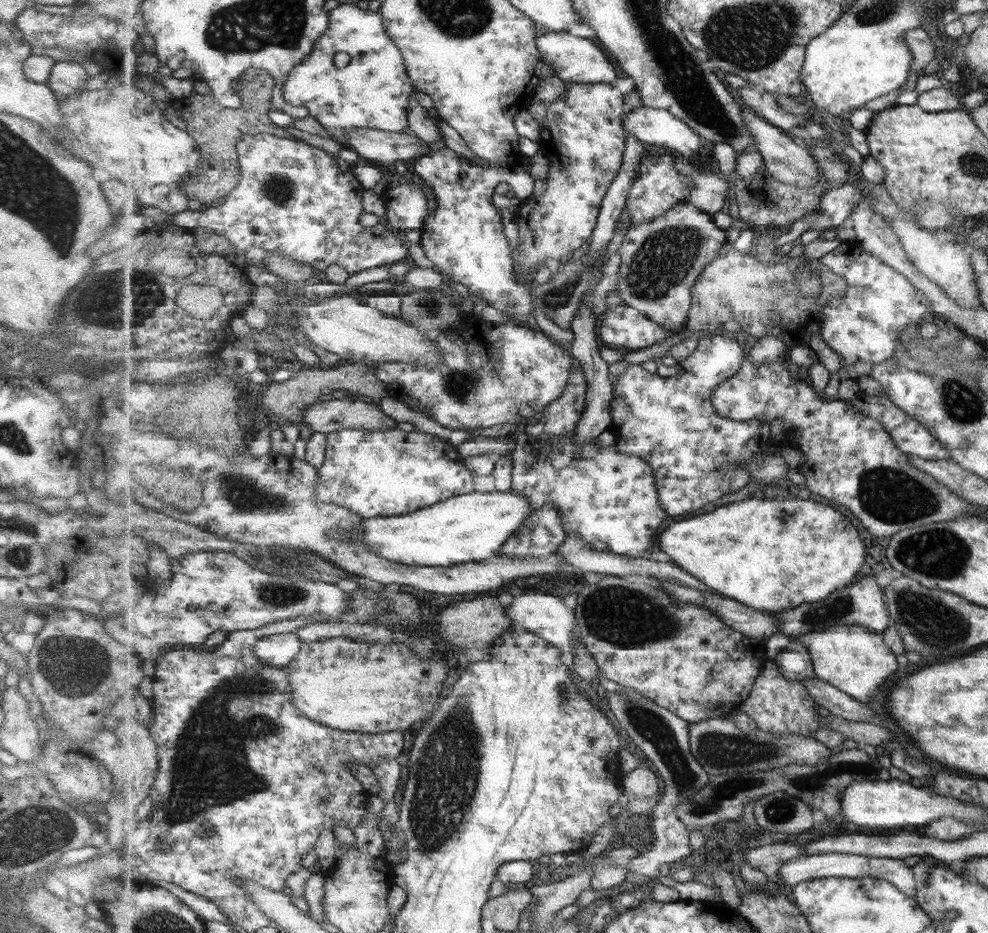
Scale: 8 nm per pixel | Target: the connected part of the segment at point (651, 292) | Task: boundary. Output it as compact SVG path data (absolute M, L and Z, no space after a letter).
M688 200L651 222L633 224L619 250L622 265L618 291L623 304L644 312L673 334L685 331L694 284L727 242L726 230Z

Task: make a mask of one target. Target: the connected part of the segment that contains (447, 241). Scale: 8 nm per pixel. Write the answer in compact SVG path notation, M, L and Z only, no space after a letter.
M439 155L419 157L412 169L412 176L429 186L436 198L437 207L425 219L422 239L419 242L426 257L447 278L465 285L470 292L486 299L489 305L504 311L508 317L523 322L534 321L531 314L531 310L535 307L532 299L533 283L518 270L518 262L513 255L515 250L504 233L504 218L501 216L500 209L493 204L493 194L499 184L507 183L518 192L520 197L533 195L535 178L523 166L483 168L468 158L461 156L447 158Z

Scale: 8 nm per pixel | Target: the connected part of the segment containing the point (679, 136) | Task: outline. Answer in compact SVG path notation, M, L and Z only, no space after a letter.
M640 105L626 113L625 132L628 136L636 136L641 142L673 148L689 158L706 141L668 110Z

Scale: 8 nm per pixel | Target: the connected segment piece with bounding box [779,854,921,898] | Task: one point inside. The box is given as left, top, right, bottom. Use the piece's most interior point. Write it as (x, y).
(849, 866)

